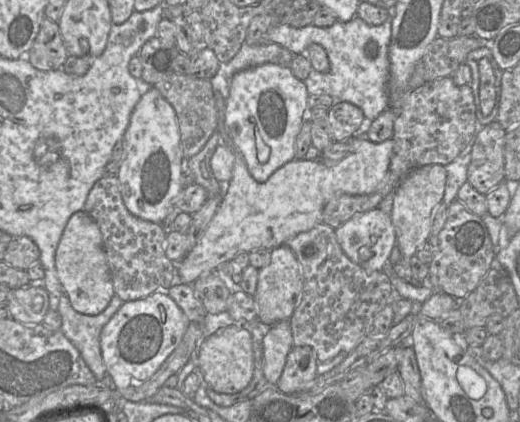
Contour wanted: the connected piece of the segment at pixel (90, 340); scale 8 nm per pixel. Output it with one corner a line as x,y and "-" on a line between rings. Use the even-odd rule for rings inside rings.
67,294
60,298
57,309
62,318
60,330
78,349
98,382
110,382
101,352
100,334
122,304
120,297
114,294
104,311
91,316
77,312

